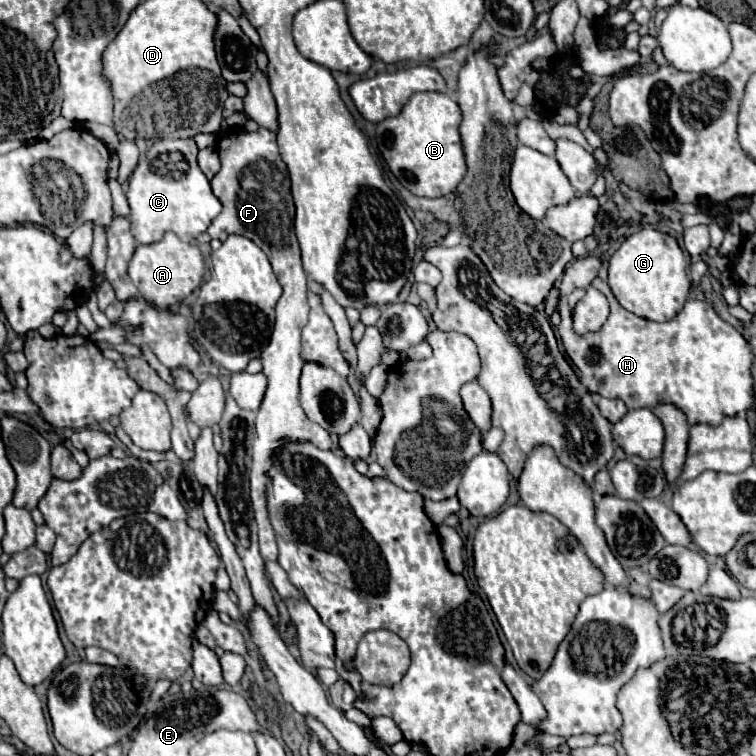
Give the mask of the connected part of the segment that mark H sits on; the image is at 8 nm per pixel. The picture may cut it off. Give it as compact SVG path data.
M595 278L593 286L603 292L609 300L611 312L607 322L601 330L589 332L583 338L567 338L567 310L573 310L575 304L585 296L583 288L575 288L569 296L559 300L561 310L561 324L559 334L565 346L565 352L573 360L573 364L581 372L581 382L587 386L589 392L601 394L605 398L619 398L627 404L629 410L637 408L653 408L655 402L665 402L677 406L689 420L689 424L719 424L725 416L743 416L747 408L753 404L753 378L751 378L751 364L753 354L747 340L725 320L717 316L717 312L699 300L687 300L683 310L669 322L651 322L647 318L635 316L627 312L617 298L613 296L611 288L605 280Z

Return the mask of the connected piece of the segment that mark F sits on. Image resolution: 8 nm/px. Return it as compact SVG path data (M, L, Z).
M267 128L255 132L237 132L217 138L215 146L221 170L213 176L211 188L213 194L221 200L223 210L211 222L211 238L225 240L229 234L241 234L251 238L269 258L273 272L283 286L283 294L275 307L275 328L271 342L261 354L263 374L269 380L263 404L257 412L257 440L253 444L253 468L251 468L251 504L255 512L255 522L259 526L259 548L263 560L277 560L277 542L275 532L269 524L267 504L265 504L265 472L273 460L273 452L289 440L309 440L323 450L331 448L329 434L319 424L311 422L299 402L299 376L305 360L301 358L301 330L307 324L309 304L307 304L307 276L301 266L301 252L293 232L295 206L291 198L289 172L285 162L279 156L277 138Z

